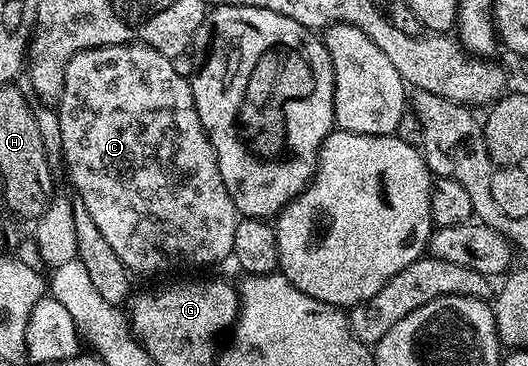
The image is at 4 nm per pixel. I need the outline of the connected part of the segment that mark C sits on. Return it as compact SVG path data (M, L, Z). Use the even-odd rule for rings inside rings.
M131 42L127 46L96 46L79 52L71 56L71 64L67 64L63 96L55 109L62 132L60 155L63 161L65 160L70 182L77 189L76 197L83 200L83 205L90 212L91 219L95 220L96 227L103 232L104 239L111 244L112 251L119 256L119 260L129 272L136 275L136 273L169 274L172 270L197 270L200 266L213 266L216 262L223 261L225 257L228 259L232 255L239 215L227 192L227 184L223 184L223 176L219 176L217 157L199 120L190 79L175 72L172 58L163 56L163 52L145 46L142 42Z

